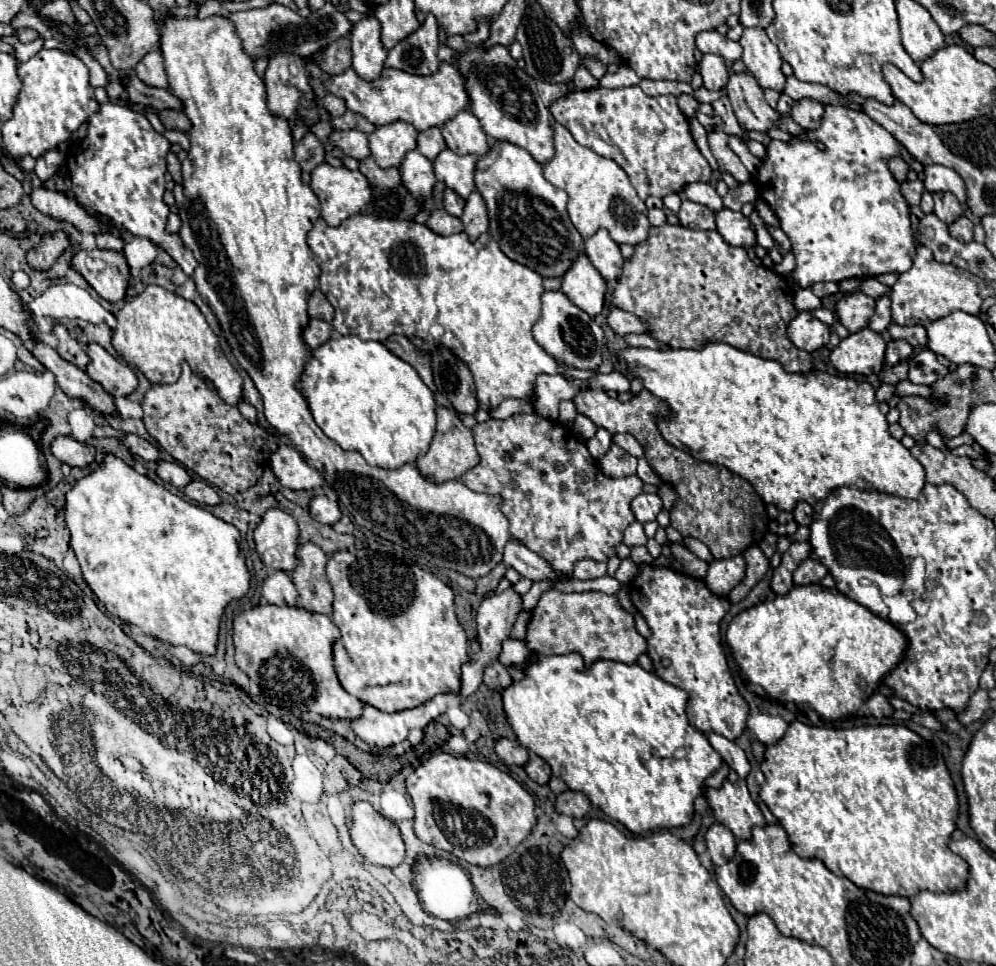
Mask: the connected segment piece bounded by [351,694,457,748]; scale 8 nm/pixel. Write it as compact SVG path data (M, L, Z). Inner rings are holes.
M435 696L433 700L425 702L423 706L411 708L411 710L403 710L403 712L381 712L369 704L365 704L363 708L363 716L353 720L353 732L365 740L369 746L377 746L377 748L387 748L393 744L399 744L407 738L407 732L415 726L415 724L429 724L431 720L435 720L439 714L443 714L449 706L451 700L457 700L455 696Z

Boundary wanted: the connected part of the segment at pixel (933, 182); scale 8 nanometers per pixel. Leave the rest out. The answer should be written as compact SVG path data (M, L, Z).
M925 166L925 192L935 194L935 192L953 192L957 196L957 200L961 204L967 202L967 194L965 194L965 184L959 178L959 174L947 166Z

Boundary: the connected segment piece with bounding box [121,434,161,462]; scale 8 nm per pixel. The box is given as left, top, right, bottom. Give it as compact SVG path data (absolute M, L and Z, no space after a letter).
M125 434L121 438L121 442L135 454L135 456L141 456L143 460L149 460L149 462L157 462L161 460L157 448L153 448L147 440L143 440L141 436L135 436L135 434Z

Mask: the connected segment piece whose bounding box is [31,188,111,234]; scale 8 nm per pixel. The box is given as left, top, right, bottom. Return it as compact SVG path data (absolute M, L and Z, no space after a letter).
M33 188L31 202L43 214L67 220L67 222L75 224L81 232L97 234L97 232L109 232L111 230L107 224L103 224L93 214L89 214L79 202L75 202L69 196L65 196L63 192L47 190L47 188Z

